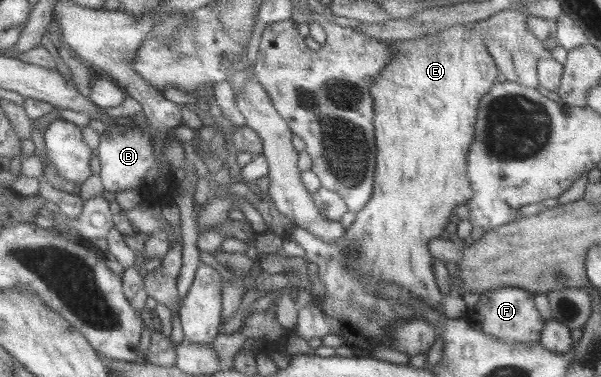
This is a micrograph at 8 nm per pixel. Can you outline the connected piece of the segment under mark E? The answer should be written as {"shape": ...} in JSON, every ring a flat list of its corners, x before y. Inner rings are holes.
{"shape":[[461,23,434,36,393,41,390,44,392,60,371,87,377,110,378,166,375,193,368,205,357,213,357,220,347,227,347,234,335,244,327,244,293,222,284,229,276,229,305,250,305,258,318,266,318,276,325,284,324,297,313,299,305,308,299,308,297,327,293,329,297,334,295,336,308,341,323,338,327,334,339,335,343,338,343,345,351,348,354,356,373,356,375,346,380,344,391,347,391,323,399,319,417,318,417,312,411,306,405,306,399,298,381,296,378,292,387,285,405,287,413,297,423,299,431,307,442,306,447,316,470,319,471,308,462,295,441,292,433,272,434,256,429,248,429,243,441,237,447,228,453,208,459,204,467,205,475,197,469,178,469,149,475,141,482,98,498,82,499,70,487,50,484,38,469,25],[291,225,293,229,289,232,287,229]]}

